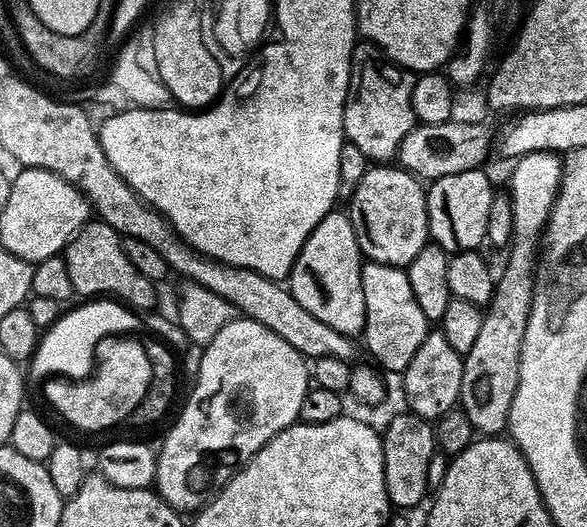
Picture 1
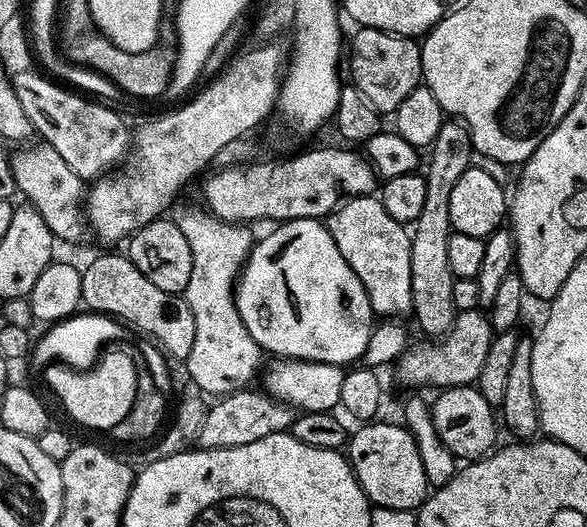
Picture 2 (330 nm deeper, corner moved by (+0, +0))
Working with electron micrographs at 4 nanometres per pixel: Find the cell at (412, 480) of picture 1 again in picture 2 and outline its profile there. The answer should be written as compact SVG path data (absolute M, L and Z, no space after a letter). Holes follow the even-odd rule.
M368 422L346 440L346 455L352 475L358 478L369 504L390 510L419 509L430 495L430 485L423 470L415 435L403 423Z

